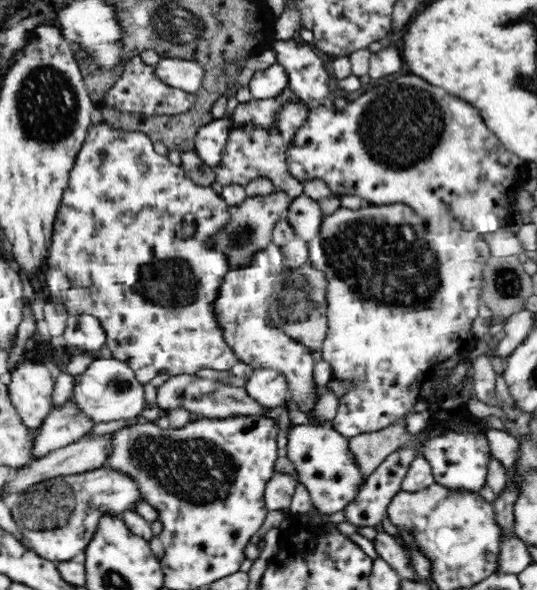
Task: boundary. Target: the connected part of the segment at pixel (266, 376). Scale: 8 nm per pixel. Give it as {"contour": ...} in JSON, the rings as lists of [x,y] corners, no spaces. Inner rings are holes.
{"contour":[[[261,368],[253,370],[244,385],[247,395],[263,408],[278,408],[287,399],[289,382],[277,370]]]}

